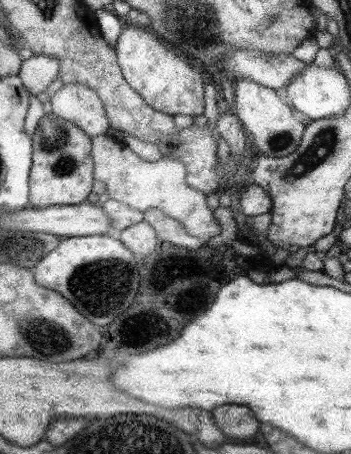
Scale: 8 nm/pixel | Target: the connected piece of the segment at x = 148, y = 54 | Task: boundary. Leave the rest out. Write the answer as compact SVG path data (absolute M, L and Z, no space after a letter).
M127 24L113 48L124 80L151 109L169 116L195 117L203 114L204 84L201 76L193 71L191 63L175 57L170 48L146 27Z

